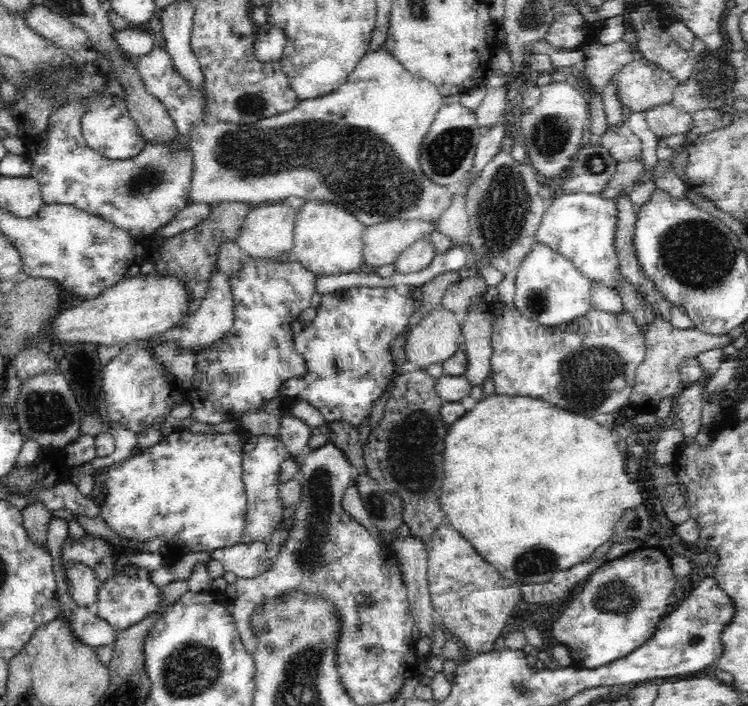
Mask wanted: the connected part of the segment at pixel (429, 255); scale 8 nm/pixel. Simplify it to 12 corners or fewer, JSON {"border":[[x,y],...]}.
{"border":[[426,234],[393,262],[398,274],[420,272],[430,264],[434,247]]}

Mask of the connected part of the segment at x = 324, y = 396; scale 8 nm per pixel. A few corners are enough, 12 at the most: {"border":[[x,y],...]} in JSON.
{"border":[[392,287],[321,296],[294,333],[306,376],[278,389],[356,429],[394,378],[414,302]]}

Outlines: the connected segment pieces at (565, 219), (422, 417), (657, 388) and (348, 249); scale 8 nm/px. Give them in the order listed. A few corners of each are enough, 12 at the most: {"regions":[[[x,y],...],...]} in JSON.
{"regions":[[[564,192],[535,240],[618,288],[617,203]],[[398,375],[363,445],[410,536],[442,524],[437,379]],[[660,316],[648,325],[629,405],[654,413],[683,389],[684,358],[732,344]],[[306,200],[290,258],[316,276],[366,269],[348,209]]]}

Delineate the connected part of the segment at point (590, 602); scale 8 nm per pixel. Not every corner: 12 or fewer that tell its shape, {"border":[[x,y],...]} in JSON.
{"border":[[660,546],[608,560],[552,624],[598,668],[656,632],[677,582]]}

